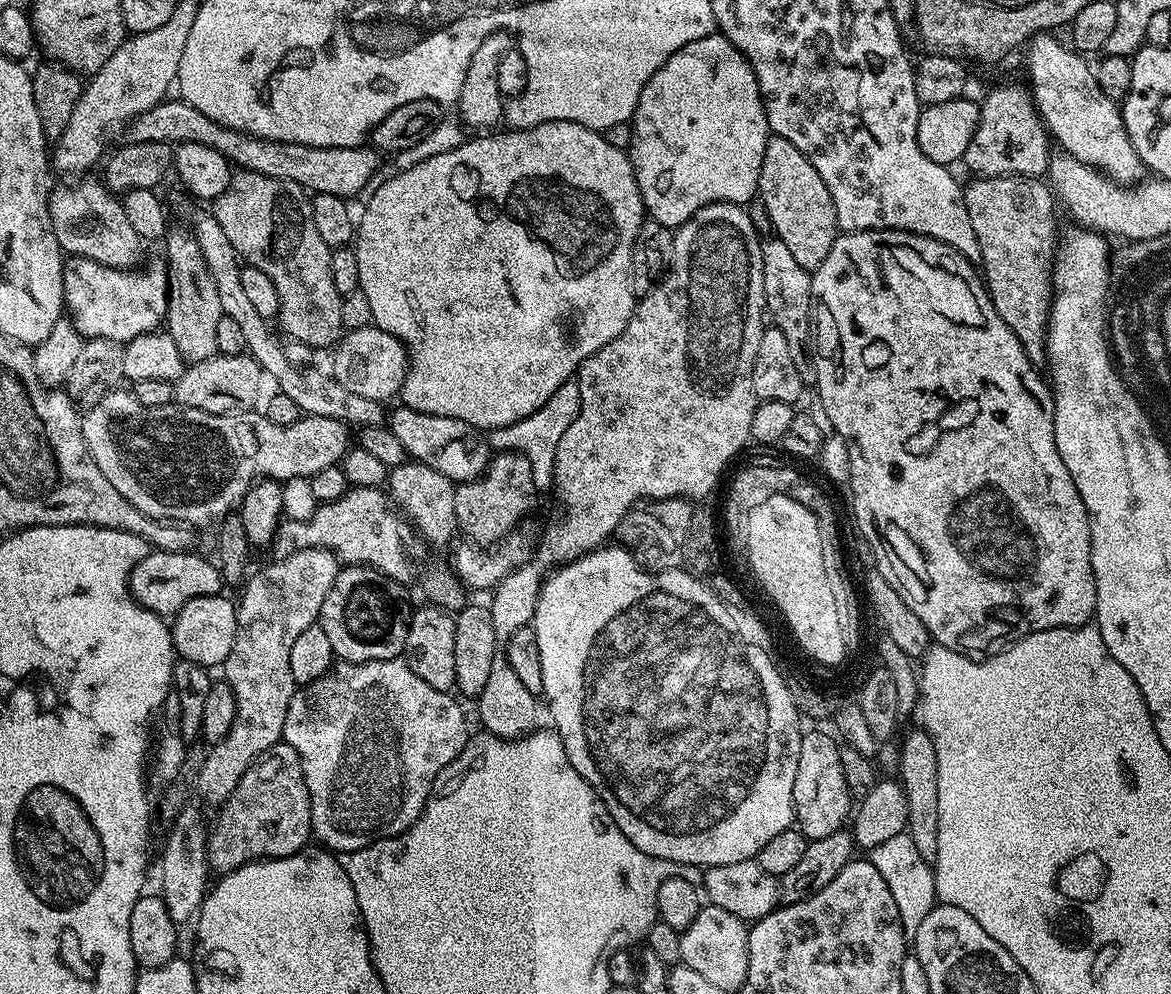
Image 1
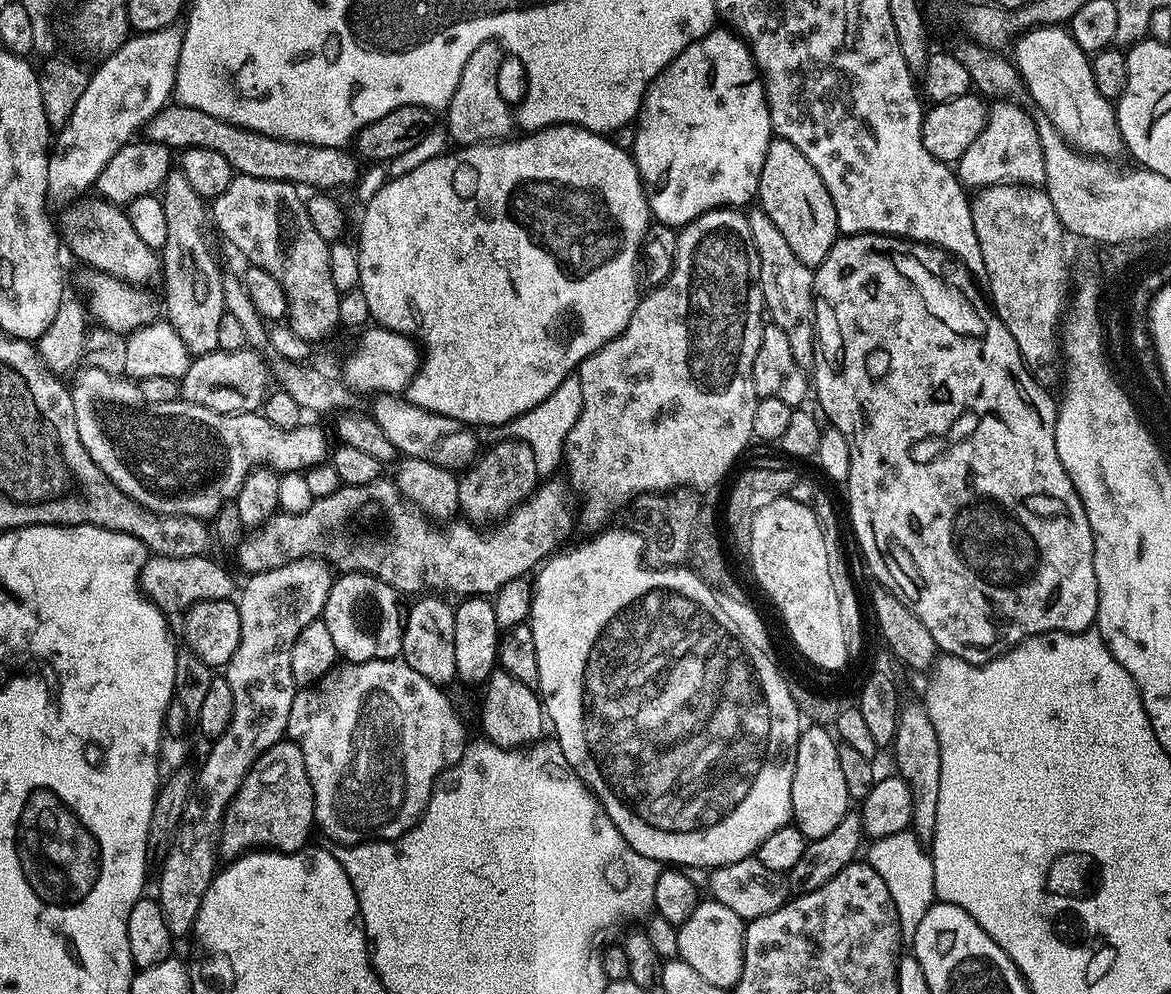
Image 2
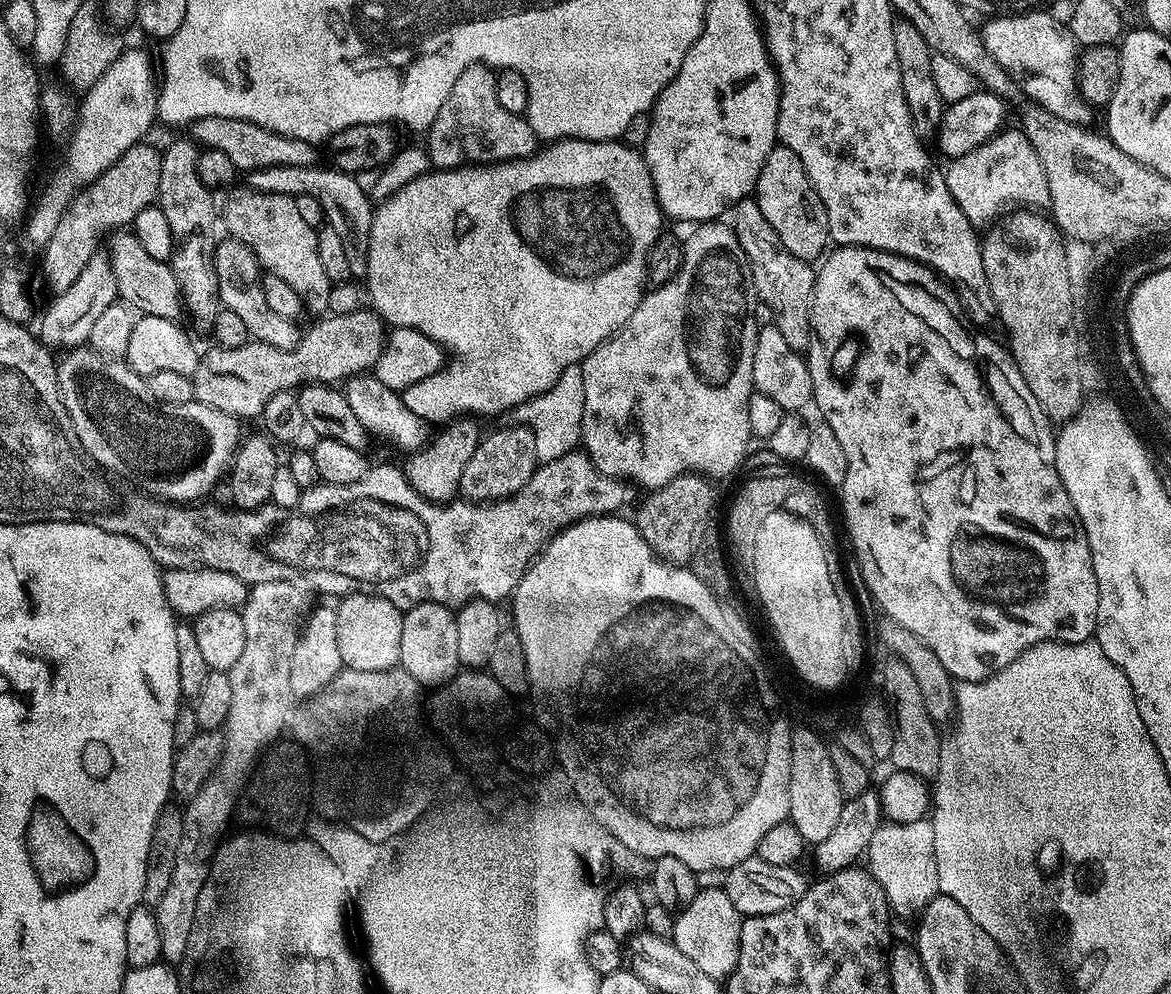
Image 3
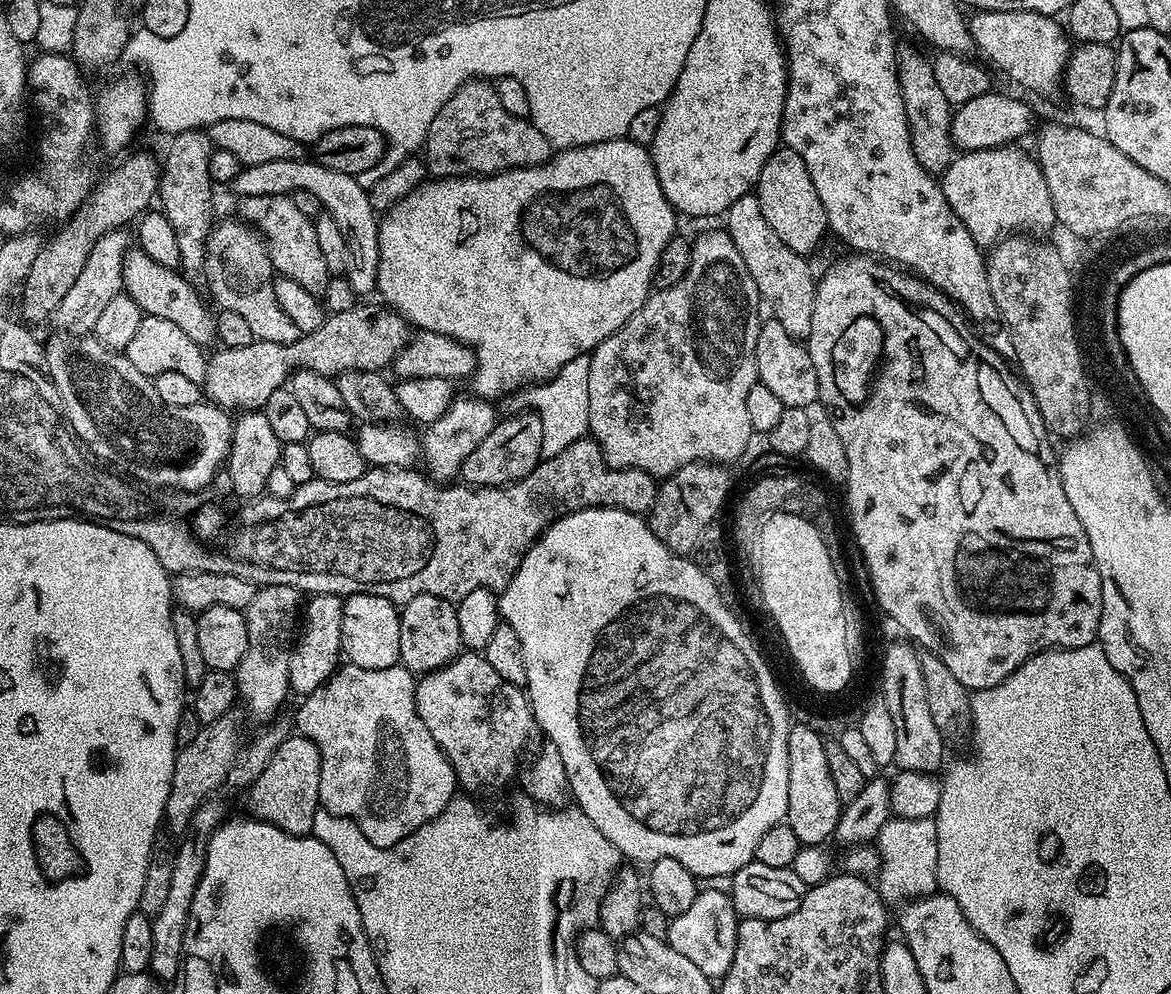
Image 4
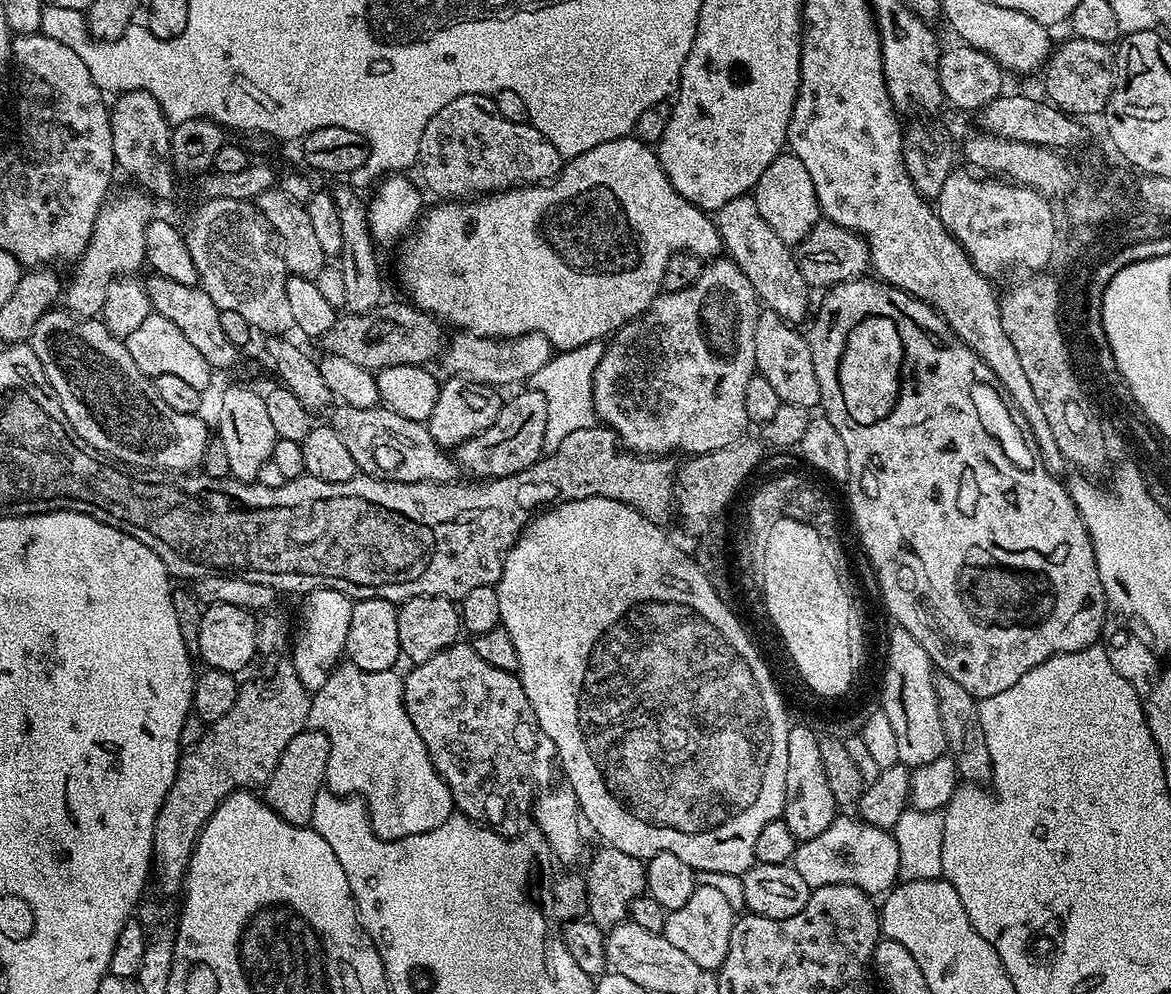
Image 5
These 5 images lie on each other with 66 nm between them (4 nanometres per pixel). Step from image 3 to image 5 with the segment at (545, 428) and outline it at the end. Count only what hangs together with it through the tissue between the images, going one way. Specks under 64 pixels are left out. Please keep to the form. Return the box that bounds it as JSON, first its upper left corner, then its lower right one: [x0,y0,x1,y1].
[531,340,605,453]

